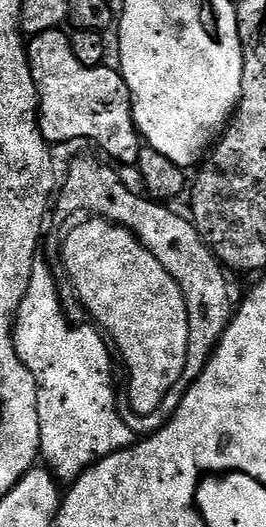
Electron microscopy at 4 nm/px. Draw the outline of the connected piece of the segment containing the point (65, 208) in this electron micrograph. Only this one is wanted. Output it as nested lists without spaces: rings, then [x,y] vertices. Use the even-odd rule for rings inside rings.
[[[82,155],[79,159],[72,160],[66,171],[66,180],[63,183],[61,180],[56,191],[56,202],[48,219],[50,228],[44,235],[44,262],[50,271],[58,273],[63,270],[62,240],[66,238],[67,227],[71,222],[69,219],[81,211],[90,211],[86,213],[93,213],[99,219],[107,219],[110,223],[131,231],[142,240],[148,253],[152,253],[152,257],[156,257],[160,265],[164,265],[164,269],[172,273],[172,281],[176,281],[176,285],[180,285],[180,293],[184,293],[190,322],[184,373],[180,381],[172,385],[172,389],[168,389],[170,412],[175,415],[184,393],[198,380],[230,324],[232,306],[230,307],[230,287],[226,284],[228,275],[218,258],[206,248],[206,242],[198,236],[193,222],[185,214],[177,215],[170,208],[173,206],[165,202],[155,201],[141,194],[133,195],[129,185],[118,179],[117,173],[113,171],[115,168],[109,162],[98,159]]]

